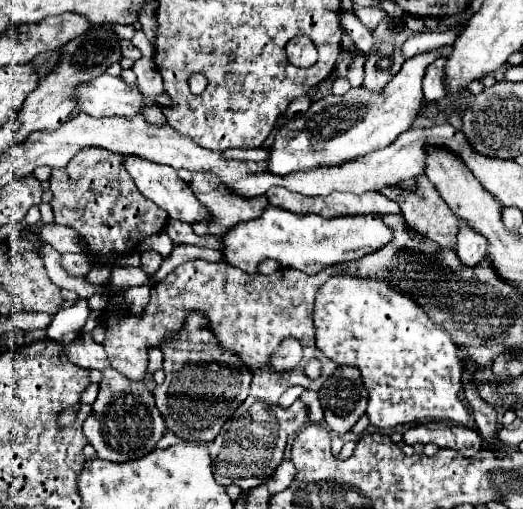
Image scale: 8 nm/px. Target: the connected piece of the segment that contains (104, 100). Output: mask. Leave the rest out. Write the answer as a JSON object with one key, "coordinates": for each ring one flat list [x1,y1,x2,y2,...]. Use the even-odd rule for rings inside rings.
{"coordinates":[[103,73,101,77,93,79,89,85,77,87,77,109,85,111,93,117,127,117,133,119,135,115,145,115,149,125,163,127,167,125,167,117,161,113,161,107,155,103,147,103,139,91,137,85,127,85,121,77,111,77,109,73]]}

